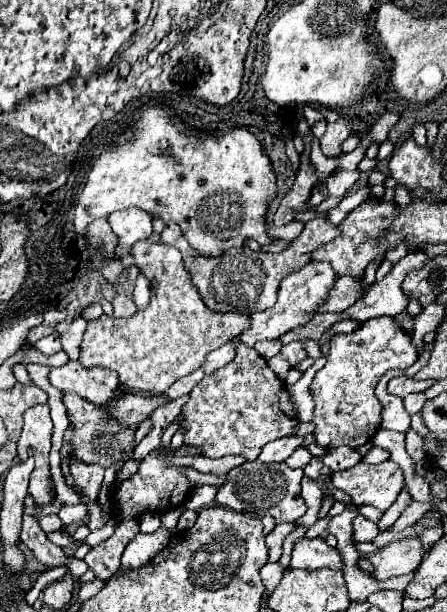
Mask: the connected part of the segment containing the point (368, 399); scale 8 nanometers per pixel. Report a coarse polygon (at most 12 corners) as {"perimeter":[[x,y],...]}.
{"perimeter":[[390,316],[330,340],[316,372],[316,444],[366,444],[374,394],[418,350]]}

